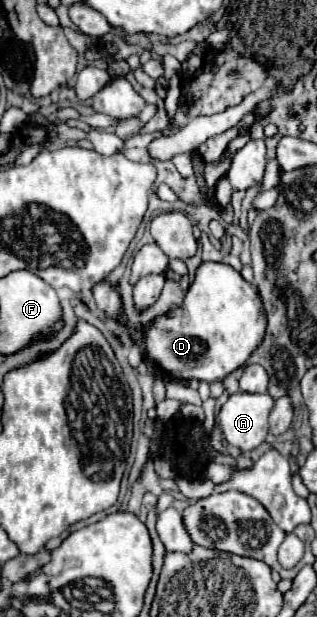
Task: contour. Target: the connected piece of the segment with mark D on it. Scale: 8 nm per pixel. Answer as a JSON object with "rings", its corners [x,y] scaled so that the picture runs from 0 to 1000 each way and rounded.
{"rings":[[[640,425],[596,464],[571,496],[476,519],[445,532],[413,532],[413,551],[445,558],[464,580],[521,606],[558,616],[703,616],[722,603],[779,587],[836,541],[836,506],[811,467],[760,451],[748,438],[703,425]]]}

